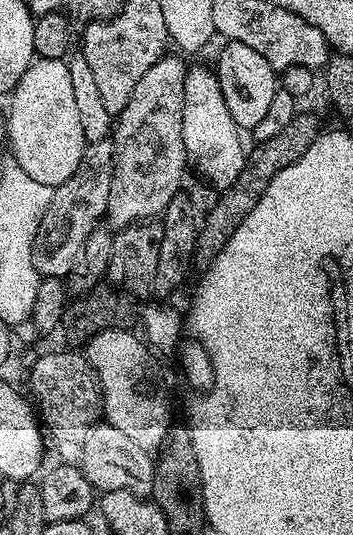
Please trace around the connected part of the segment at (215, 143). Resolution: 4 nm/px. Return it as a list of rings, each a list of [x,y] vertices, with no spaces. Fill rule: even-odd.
[[[204,66],[191,67],[184,81],[184,107],[182,108],[182,144],[191,169],[196,169],[217,191],[230,188],[238,180],[246,157],[246,145],[240,139],[242,128],[230,116],[222,88],[216,79],[215,69]]]

